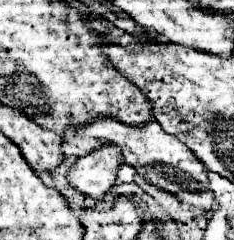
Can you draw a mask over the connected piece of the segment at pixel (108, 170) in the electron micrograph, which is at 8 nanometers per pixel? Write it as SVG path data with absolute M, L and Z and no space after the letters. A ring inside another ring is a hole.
M102 146L100 150L76 160L68 174L68 182L82 194L92 196L94 200L104 200L104 196L116 184L116 174L122 164L124 158L118 146Z

